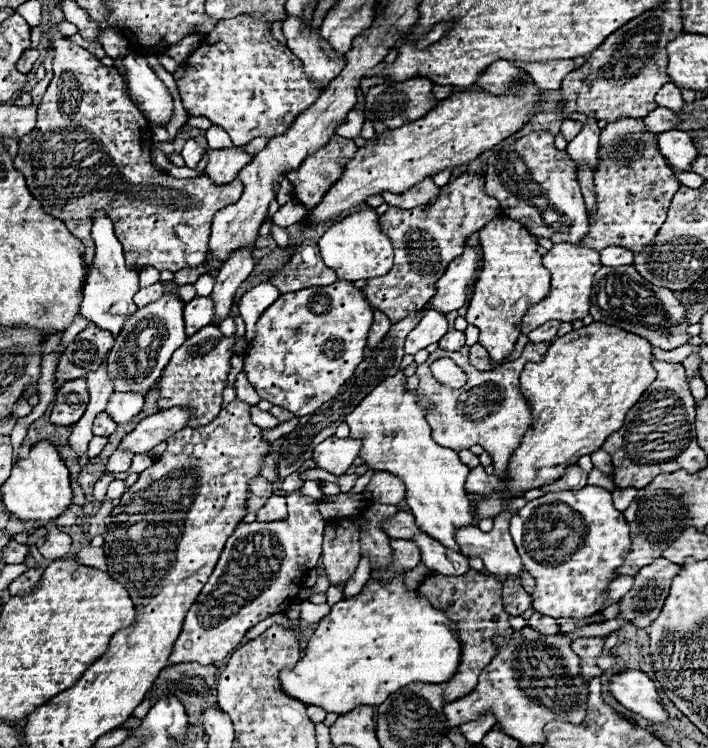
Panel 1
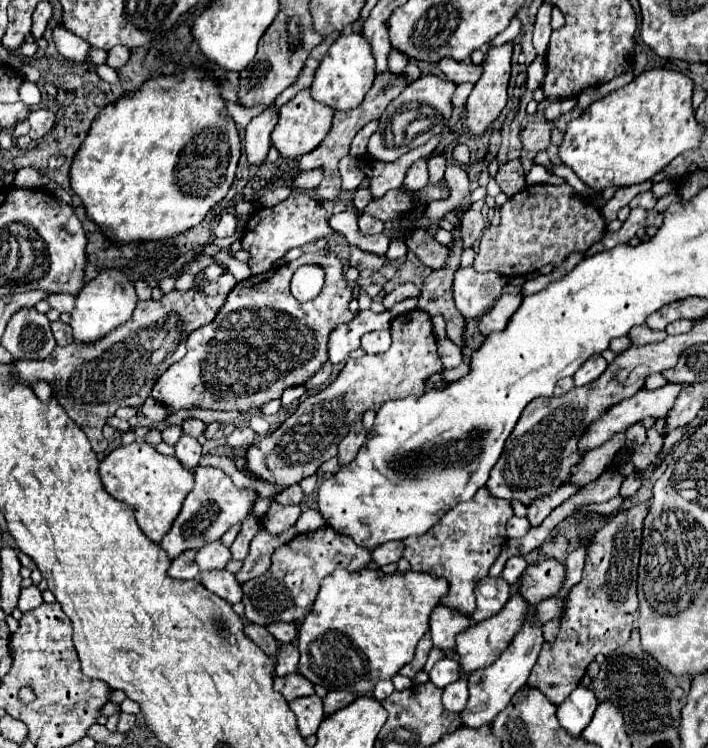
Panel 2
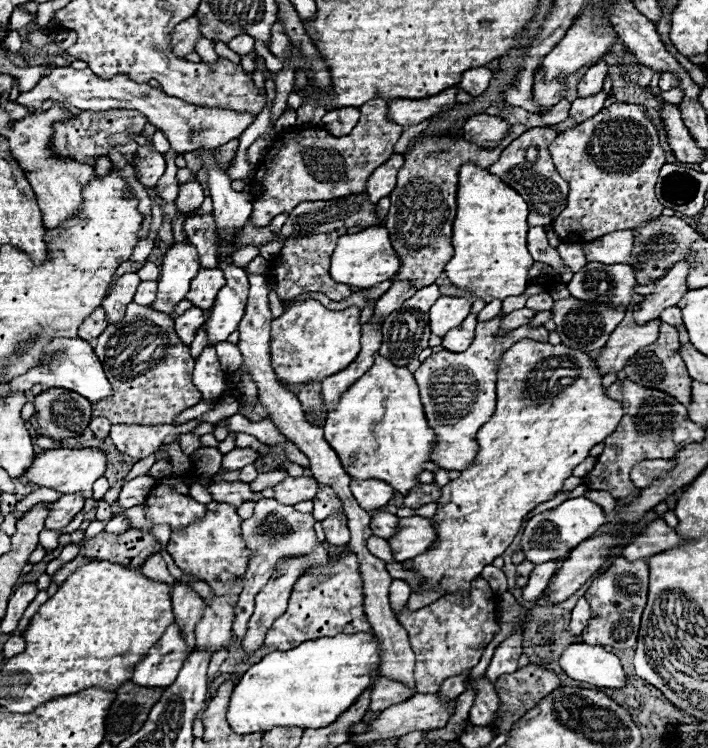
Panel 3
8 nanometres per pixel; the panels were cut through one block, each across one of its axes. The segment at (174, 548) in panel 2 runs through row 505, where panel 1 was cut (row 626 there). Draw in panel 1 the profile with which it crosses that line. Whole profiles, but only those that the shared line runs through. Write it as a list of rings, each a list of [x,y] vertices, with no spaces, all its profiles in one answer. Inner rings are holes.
[[[294,492],[286,496],[286,500],[288,520],[266,524],[242,522],[228,538],[210,580],[186,614],[170,664],[214,664],[226,658],[252,626],[272,614],[284,612],[284,608],[296,598],[302,588],[304,574],[316,566],[322,554],[326,520],[316,510],[314,498],[304,498],[300,492]]]

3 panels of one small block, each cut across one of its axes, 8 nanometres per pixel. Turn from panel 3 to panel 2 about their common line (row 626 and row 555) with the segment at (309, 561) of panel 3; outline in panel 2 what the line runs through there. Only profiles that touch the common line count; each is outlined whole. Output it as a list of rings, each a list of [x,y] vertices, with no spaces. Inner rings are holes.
[[[262,528],[250,542],[250,552],[244,558],[244,564],[240,568],[240,572],[236,574],[238,584],[244,584],[250,578],[258,578],[260,574],[264,574],[264,570],[270,566],[270,556],[272,550],[276,550],[278,546],[290,542],[294,536],[298,534],[296,528],[290,528],[278,536],[270,534],[266,528]]]

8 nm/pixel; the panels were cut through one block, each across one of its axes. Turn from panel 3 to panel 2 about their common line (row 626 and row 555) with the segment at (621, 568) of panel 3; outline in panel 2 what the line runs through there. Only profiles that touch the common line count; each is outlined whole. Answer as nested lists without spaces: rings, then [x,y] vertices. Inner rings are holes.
[[[638,504],[612,518],[594,534],[586,550],[586,566],[580,584],[576,584],[568,598],[566,610],[560,622],[558,638],[548,644],[544,642],[538,662],[534,664],[528,684],[542,690],[552,704],[560,704],[580,684],[586,674],[586,666],[594,662],[596,654],[608,656],[618,646],[628,642],[634,614],[638,608],[636,598],[636,568],[640,556],[642,522],[648,506]]]

